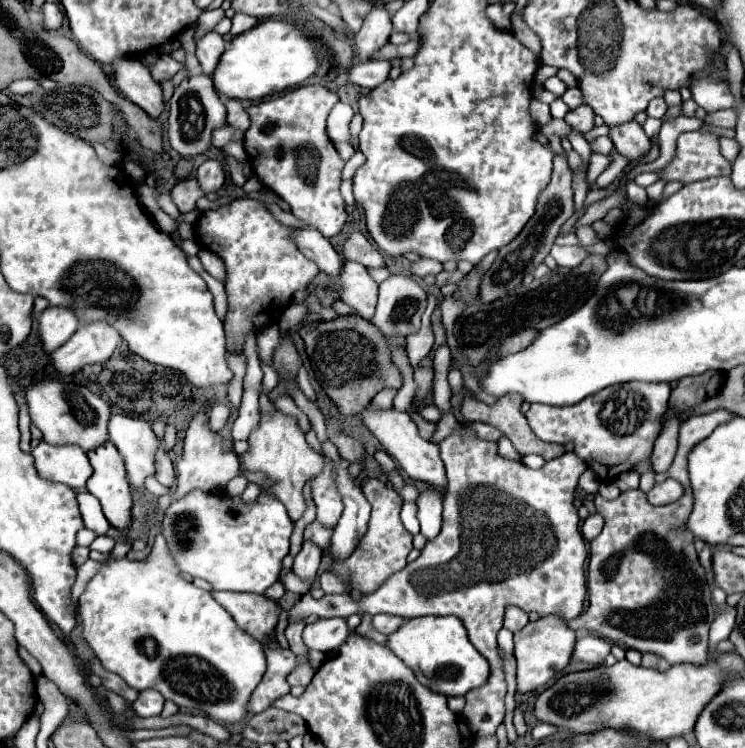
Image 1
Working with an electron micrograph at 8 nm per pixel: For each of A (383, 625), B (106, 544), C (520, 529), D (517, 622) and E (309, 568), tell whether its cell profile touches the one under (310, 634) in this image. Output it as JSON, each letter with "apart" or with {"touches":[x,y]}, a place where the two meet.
{"A":"apart","B":"apart","C":{"touches":[333,616]},"D":"apart","E":"apart"}

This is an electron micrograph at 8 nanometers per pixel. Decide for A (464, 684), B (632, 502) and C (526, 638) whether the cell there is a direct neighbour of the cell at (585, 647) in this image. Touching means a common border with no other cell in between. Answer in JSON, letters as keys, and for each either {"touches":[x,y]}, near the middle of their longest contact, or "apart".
{"A":"apart","B":{"touches":[593,633]},"C":{"touches":[573,647]}}

